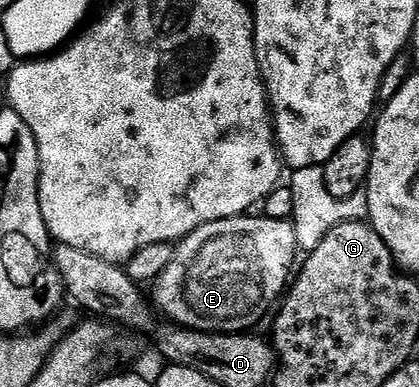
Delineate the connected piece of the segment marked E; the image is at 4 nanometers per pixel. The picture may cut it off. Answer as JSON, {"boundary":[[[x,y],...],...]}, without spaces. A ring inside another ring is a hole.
{"boundary":[[[246,214],[204,224],[174,247],[167,270],[163,270],[163,274],[152,281],[152,303],[162,317],[185,328],[194,328],[200,332],[248,333],[256,329],[261,319],[270,315],[274,305],[282,299],[291,280],[289,267],[293,264],[293,255],[298,255],[298,252],[291,219],[272,220],[262,214]]]}

